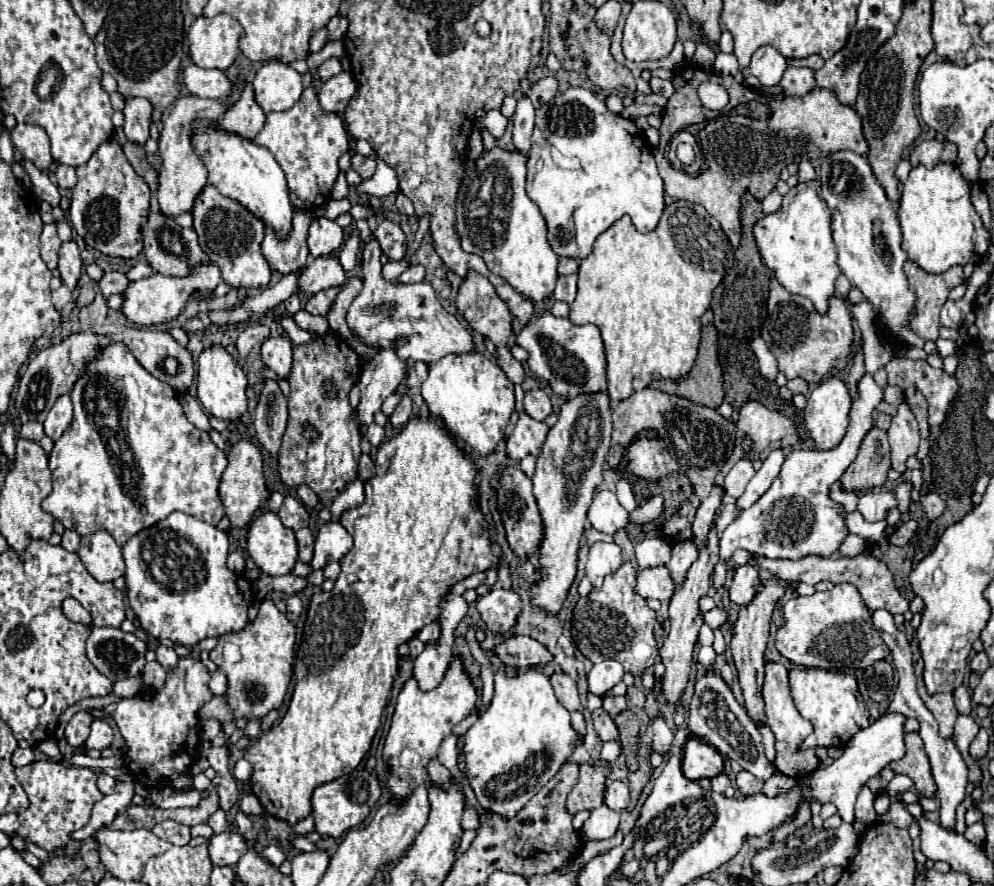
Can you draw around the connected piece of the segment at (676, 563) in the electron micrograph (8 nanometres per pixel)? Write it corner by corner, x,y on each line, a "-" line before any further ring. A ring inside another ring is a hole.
684,540
684,542
678,542
674,544
672,548
672,558
670,562
666,564
666,568
670,570
670,576
674,580
676,586
680,586
684,580
686,580
686,574
688,574
688,568
698,560
698,550
696,550
696,544
692,540

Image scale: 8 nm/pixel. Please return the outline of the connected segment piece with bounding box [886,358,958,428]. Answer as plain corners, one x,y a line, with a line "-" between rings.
892,358
886,364
888,384
908,388
916,386
928,400
928,420
930,426
940,428
946,420
948,408
958,392
958,382
954,376
948,376
944,370
932,368
926,360
908,360

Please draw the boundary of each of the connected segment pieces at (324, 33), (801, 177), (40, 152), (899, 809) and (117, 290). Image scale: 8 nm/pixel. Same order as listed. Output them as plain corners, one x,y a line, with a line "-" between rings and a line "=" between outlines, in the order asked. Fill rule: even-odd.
320,28
312,38
310,38
310,44
308,44
308,54
314,54
314,52
320,52
324,48
324,44
328,42
328,30
326,28
=
802,160
798,166
798,182
810,182
816,176
814,166
808,160
=
16,124
14,130
10,132
14,146
22,152
22,156
42,172
48,170
52,164
50,156
50,144
44,128
38,128
34,124
=
898,798
892,800
892,806
890,810
884,814
884,816
878,816
880,822
892,822
896,824
898,828
908,828
912,822
914,822
914,816
910,816
904,808
904,802
900,802
=
106,272
104,278
98,282
98,286
100,286
100,290
102,290
102,294
104,294
106,298
110,298
112,294
122,294
122,292
126,292
128,284
130,284
130,280
128,280
126,274
122,274
122,272

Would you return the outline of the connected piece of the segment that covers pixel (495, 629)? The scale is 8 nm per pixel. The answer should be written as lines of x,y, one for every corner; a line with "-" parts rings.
494,586
486,596
476,602
476,610
480,612
486,628
492,634
504,634
520,616
520,596
514,590
504,590
502,586

